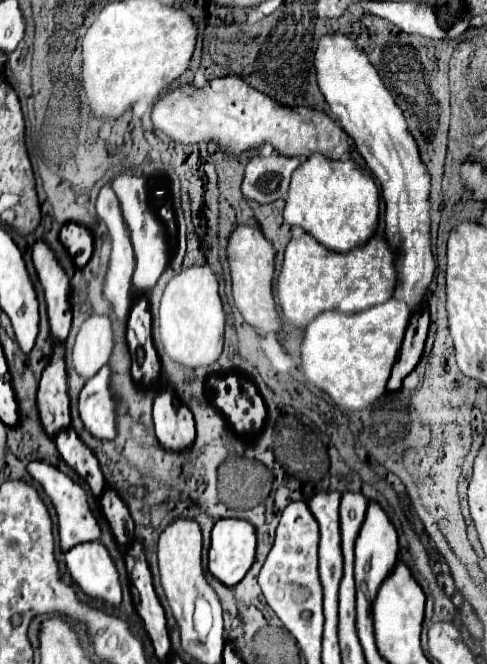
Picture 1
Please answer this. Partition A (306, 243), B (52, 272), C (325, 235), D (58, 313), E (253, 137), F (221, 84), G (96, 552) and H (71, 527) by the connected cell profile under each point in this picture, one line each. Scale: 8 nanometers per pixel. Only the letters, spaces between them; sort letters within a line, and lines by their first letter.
A
B D
C
E F
G
H

